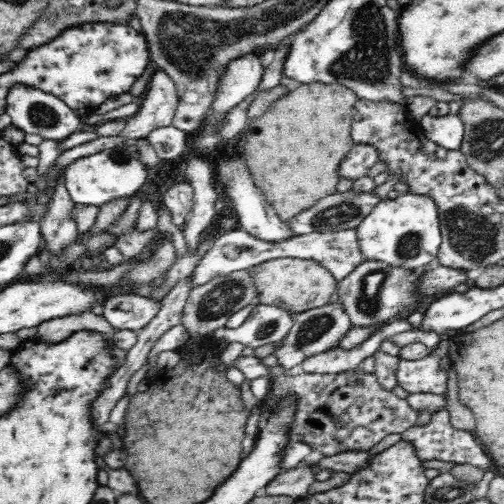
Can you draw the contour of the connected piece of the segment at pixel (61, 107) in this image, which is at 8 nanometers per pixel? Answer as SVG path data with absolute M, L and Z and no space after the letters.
M17 85L10 90L6 102L11 124L22 130L24 134L36 134L44 140L60 141L66 140L81 128L81 119L65 102L42 90Z

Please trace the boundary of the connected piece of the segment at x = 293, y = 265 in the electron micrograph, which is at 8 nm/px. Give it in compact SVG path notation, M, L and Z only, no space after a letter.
M282 257L250 268L258 285L258 302L274 305L288 312L301 313L328 304L328 298L335 291L337 278L322 263L312 259Z

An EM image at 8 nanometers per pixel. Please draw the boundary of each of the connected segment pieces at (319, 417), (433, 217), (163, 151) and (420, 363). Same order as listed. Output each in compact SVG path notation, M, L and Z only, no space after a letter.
M358 366L335 373L291 372L286 379L276 378L268 402L275 404L290 391L298 395L298 410L290 439L306 444L325 456L348 452L366 452L390 434L413 428L419 412L407 399L396 397L378 382L374 373L362 372Z
M404 192L394 199L387 198L380 201L364 218L363 222L355 229L358 246L363 259L368 262L382 262L392 268L402 270L423 269L437 256L441 245L441 225L437 206L429 196L420 196Z
M172 125L156 128L149 134L148 141L152 143L162 160L183 157L190 147L186 132Z
M441 340L431 356L420 360L399 360L395 381L409 392L424 392L440 395L447 390L447 372L437 368L437 362L447 355L448 340Z

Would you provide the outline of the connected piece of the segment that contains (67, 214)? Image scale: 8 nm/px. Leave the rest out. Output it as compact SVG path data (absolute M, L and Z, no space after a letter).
M63 174L58 180L56 192L52 196L48 212L41 221L41 235L46 240L45 248L50 248L54 254L72 242L79 242L77 223L72 219L74 202L68 191L63 187Z

